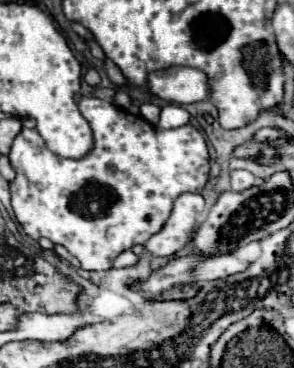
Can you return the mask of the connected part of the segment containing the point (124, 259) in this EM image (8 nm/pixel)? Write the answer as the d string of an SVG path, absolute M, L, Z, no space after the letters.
M128 250L120 254L113 262L114 268L129 267L138 262L138 256Z

